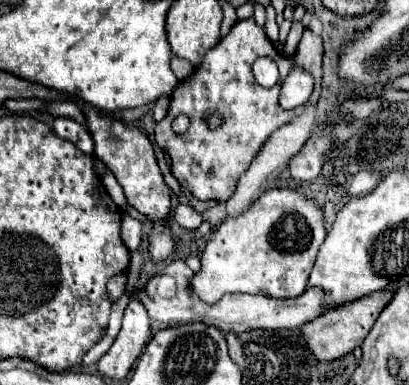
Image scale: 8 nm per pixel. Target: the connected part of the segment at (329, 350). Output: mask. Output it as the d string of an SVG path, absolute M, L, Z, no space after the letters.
M385 288L381 292L363 296L361 300L353 300L347 306L343 304L337 310L325 312L319 318L315 318L313 322L305 324L301 328L301 334L305 336L305 342L309 344L309 350L313 352L313 356L317 356L319 362L333 362L333 360L353 352L353 348L365 340L367 332L371 330L371 326L375 324L377 316L381 314L381 310L387 306L389 300L391 300L391 292L389 292L389 288Z

